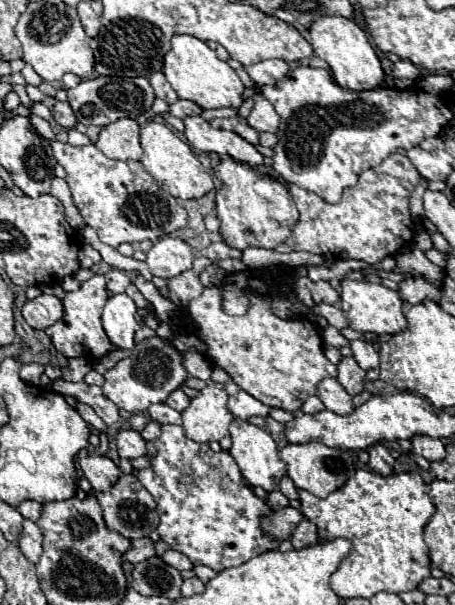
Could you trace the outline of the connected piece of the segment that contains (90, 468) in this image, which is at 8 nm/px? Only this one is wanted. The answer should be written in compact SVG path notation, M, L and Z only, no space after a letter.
M83 455L79 459L83 477L89 479L93 491L109 491L119 479L119 467L105 455Z

